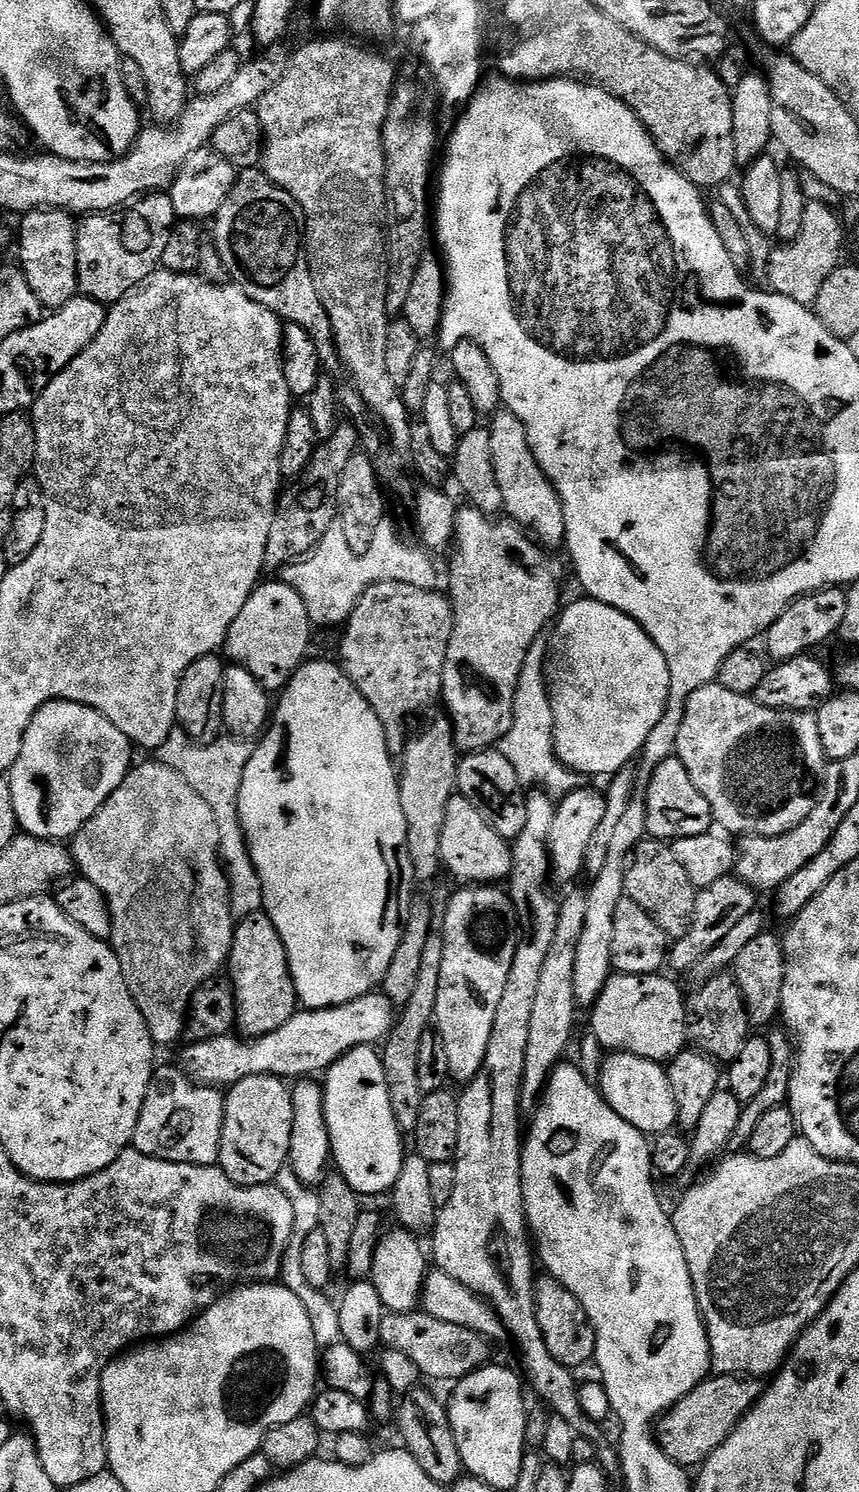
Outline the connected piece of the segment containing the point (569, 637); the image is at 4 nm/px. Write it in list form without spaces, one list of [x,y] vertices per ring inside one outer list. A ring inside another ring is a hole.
[[[595,598],[576,600],[565,607],[555,621],[556,633],[550,636],[550,651],[546,661],[548,697],[554,710],[556,752],[560,761],[581,777],[611,778],[627,769],[643,753],[650,730],[658,726],[668,705],[670,670],[662,650],[645,634],[634,618],[606,606]]]

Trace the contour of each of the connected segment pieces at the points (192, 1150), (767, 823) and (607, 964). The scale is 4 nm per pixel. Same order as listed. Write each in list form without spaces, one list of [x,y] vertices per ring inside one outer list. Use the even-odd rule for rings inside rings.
[[[157,1067],[152,1074],[152,1081],[146,1090],[146,1102],[142,1102],[142,1114],[138,1126],[132,1135],[131,1147],[135,1151],[153,1156],[159,1160],[169,1160],[179,1164],[215,1165],[220,1158],[220,1139],[224,1125],[225,1093],[219,1087],[197,1083],[183,1067]]]
[[[718,682],[707,684],[702,690],[694,690],[694,694],[690,694],[690,698],[686,702],[684,717],[682,718],[682,730],[678,730],[678,742],[676,743],[674,756],[675,759],[682,762],[682,766],[686,766],[686,770],[690,774],[694,786],[698,786],[698,791],[702,793],[702,798],[706,798],[706,802],[710,802],[713,821],[715,821],[717,825],[721,824],[719,827],[723,829],[725,833],[731,834],[736,838],[786,834],[790,830],[794,830],[794,826],[806,822],[806,818],[810,814],[814,803],[814,797],[818,792],[818,781],[821,779],[826,767],[822,738],[818,734],[818,722],[813,713],[770,710],[770,706],[762,706],[752,696],[734,694],[734,690],[726,690]]]
[[[633,798],[627,807],[626,814],[619,820],[615,836],[612,837],[606,864],[602,872],[594,878],[592,888],[587,889],[586,926],[582,930],[582,938],[578,938],[578,954],[574,954],[574,994],[577,1005],[581,1009],[591,1009],[596,999],[602,994],[608,977],[613,975],[612,943],[614,942],[614,910],[618,910],[618,902],[626,895],[624,883],[632,853],[648,836],[646,822],[647,799]]]

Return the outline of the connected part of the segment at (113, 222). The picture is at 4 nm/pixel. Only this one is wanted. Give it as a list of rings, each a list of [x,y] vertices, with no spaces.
[[[149,194],[135,201],[131,206],[125,207],[123,211],[89,214],[83,217],[76,226],[79,295],[88,296],[105,306],[123,300],[129,292],[139,288],[160,268],[162,250],[166,250],[166,242],[177,223],[178,217],[168,194]]]

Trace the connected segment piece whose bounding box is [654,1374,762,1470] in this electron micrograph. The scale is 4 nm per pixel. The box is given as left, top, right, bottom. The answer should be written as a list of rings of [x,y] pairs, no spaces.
[[[712,1374],[703,1380],[686,1398],[668,1409],[654,1425],[656,1441],[670,1458],[685,1470],[704,1463],[742,1422],[742,1418],[760,1401],[762,1384],[747,1374]]]

